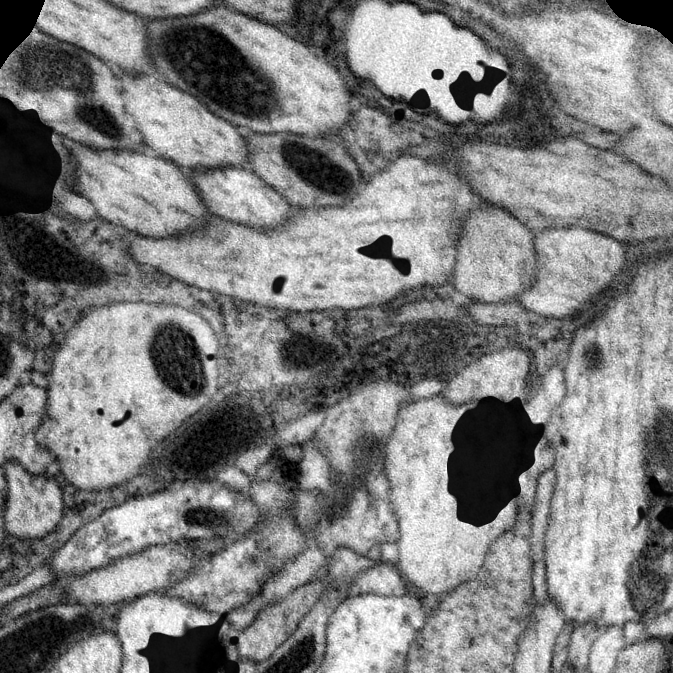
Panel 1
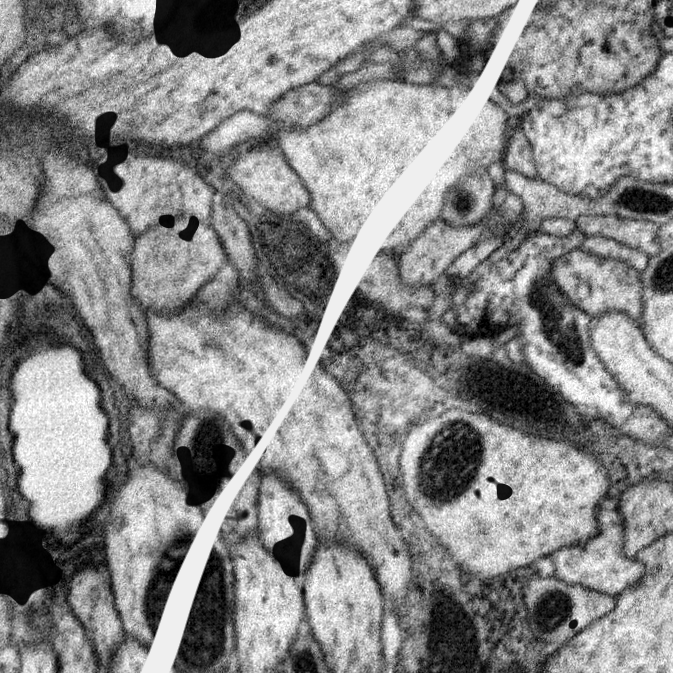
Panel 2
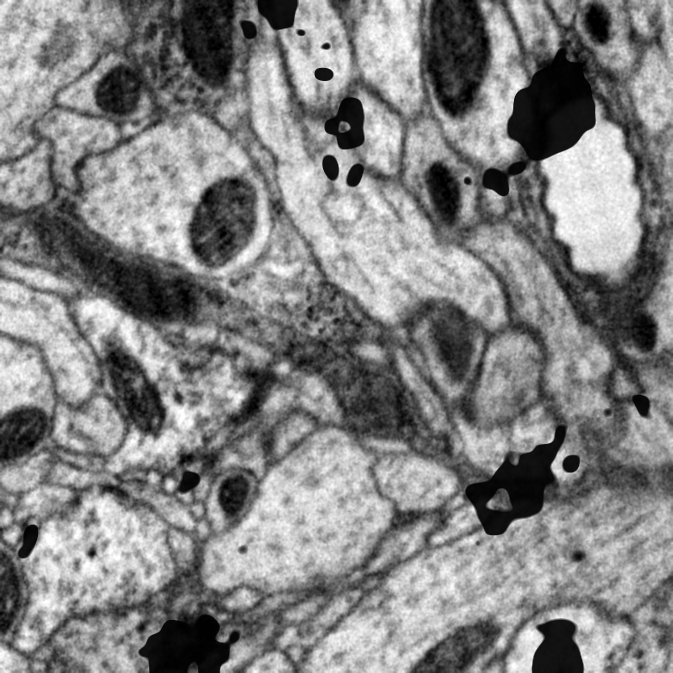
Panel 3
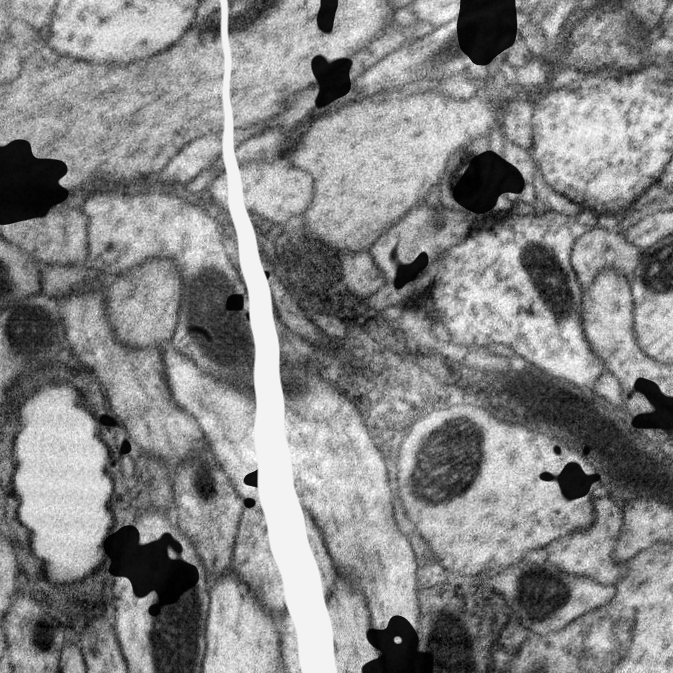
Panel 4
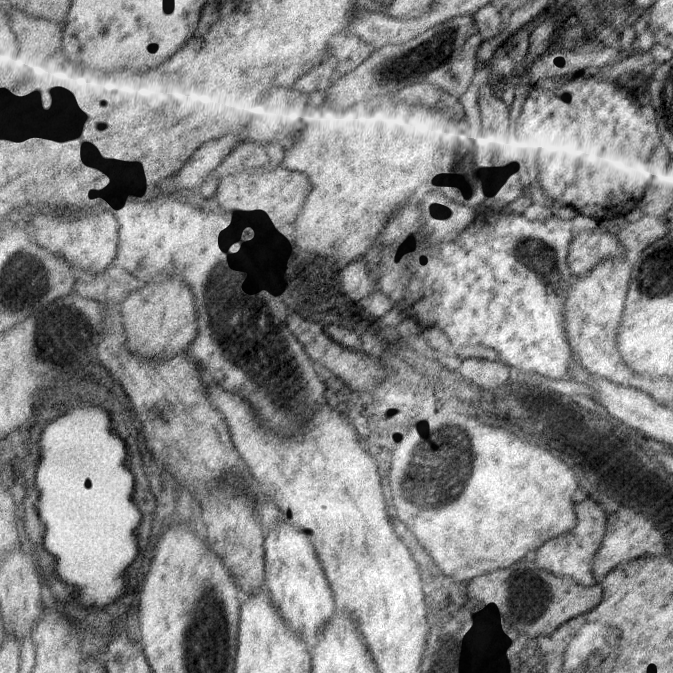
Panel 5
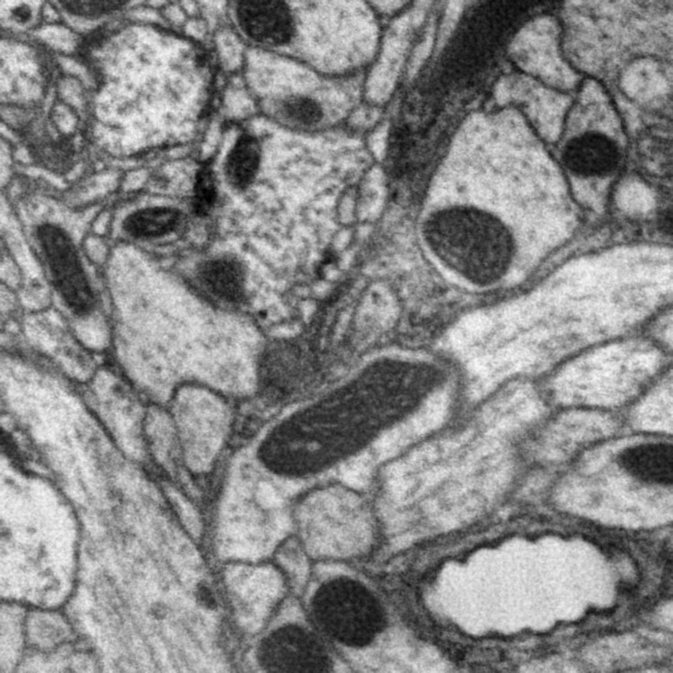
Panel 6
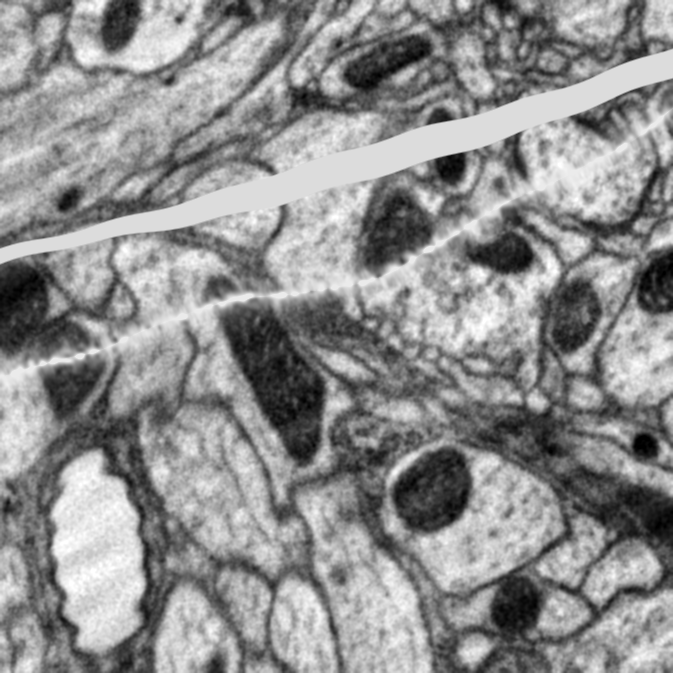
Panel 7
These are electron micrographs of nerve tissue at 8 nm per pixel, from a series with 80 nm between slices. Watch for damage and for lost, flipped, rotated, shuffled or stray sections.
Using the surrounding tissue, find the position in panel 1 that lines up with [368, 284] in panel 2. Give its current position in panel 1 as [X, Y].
[372, 387]

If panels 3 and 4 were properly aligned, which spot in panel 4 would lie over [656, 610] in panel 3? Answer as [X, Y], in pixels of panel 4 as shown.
[23, 41]

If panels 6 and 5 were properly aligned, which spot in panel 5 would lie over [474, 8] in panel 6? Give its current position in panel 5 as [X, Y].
[668, 482]

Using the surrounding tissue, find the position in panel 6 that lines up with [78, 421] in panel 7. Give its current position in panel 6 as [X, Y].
[413, 604]

